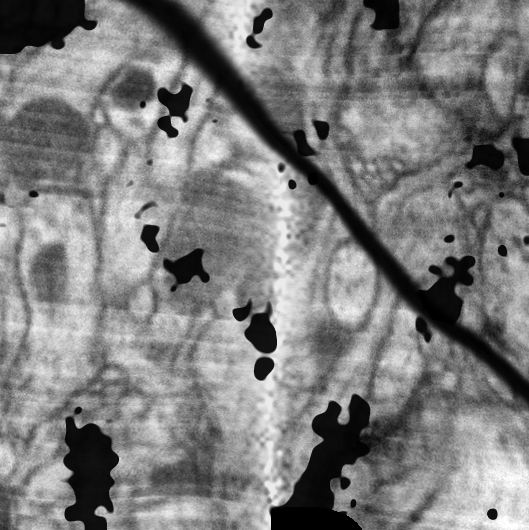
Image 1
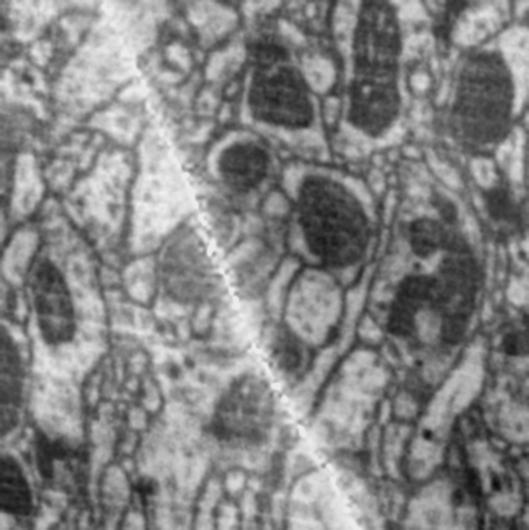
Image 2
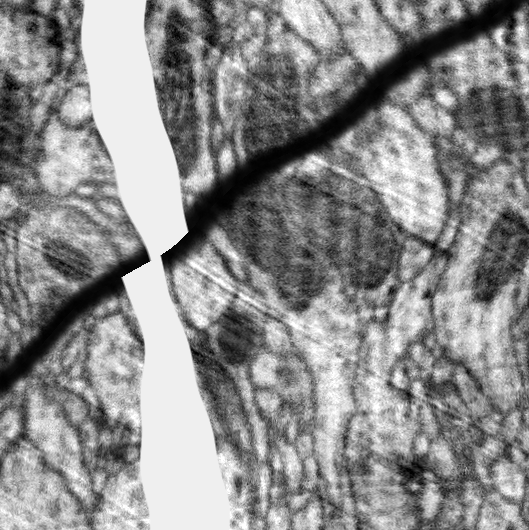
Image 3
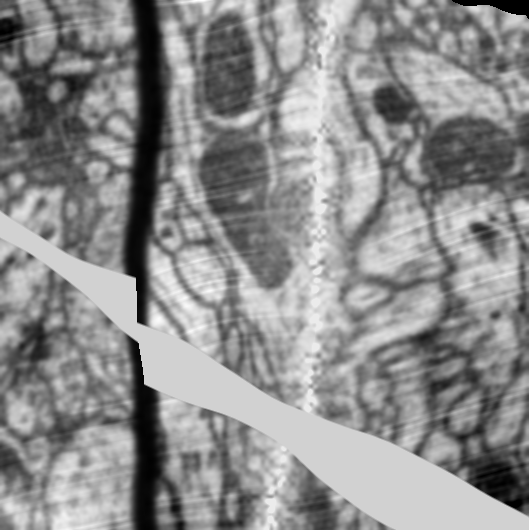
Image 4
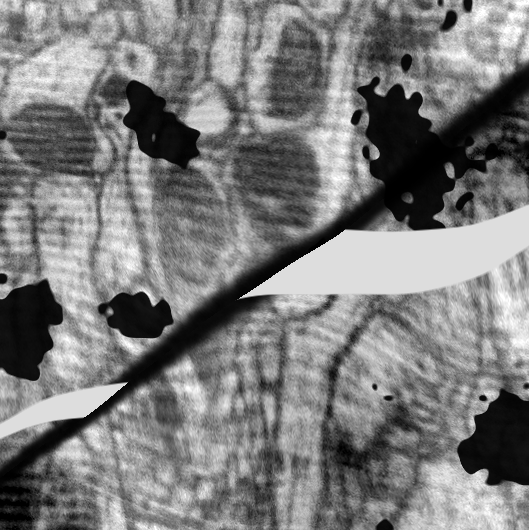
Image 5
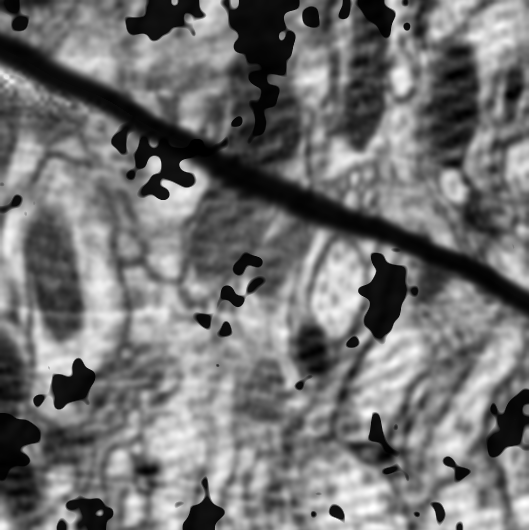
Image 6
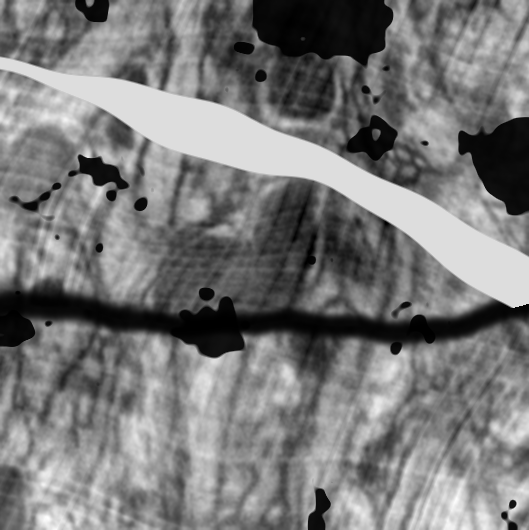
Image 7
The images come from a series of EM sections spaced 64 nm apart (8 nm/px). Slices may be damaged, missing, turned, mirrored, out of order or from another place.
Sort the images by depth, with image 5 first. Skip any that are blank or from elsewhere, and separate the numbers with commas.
5, 4, 1, 7, 3, 6, 2

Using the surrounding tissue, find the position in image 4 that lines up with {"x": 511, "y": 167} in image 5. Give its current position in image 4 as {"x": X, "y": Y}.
{"x": 26, "y": 197}

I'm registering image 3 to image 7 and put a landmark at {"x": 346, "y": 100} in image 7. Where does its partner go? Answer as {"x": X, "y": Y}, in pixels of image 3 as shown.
{"x": 230, "y": 148}

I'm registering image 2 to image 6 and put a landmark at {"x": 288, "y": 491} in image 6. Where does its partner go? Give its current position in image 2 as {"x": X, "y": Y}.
{"x": 279, "y": 511}

